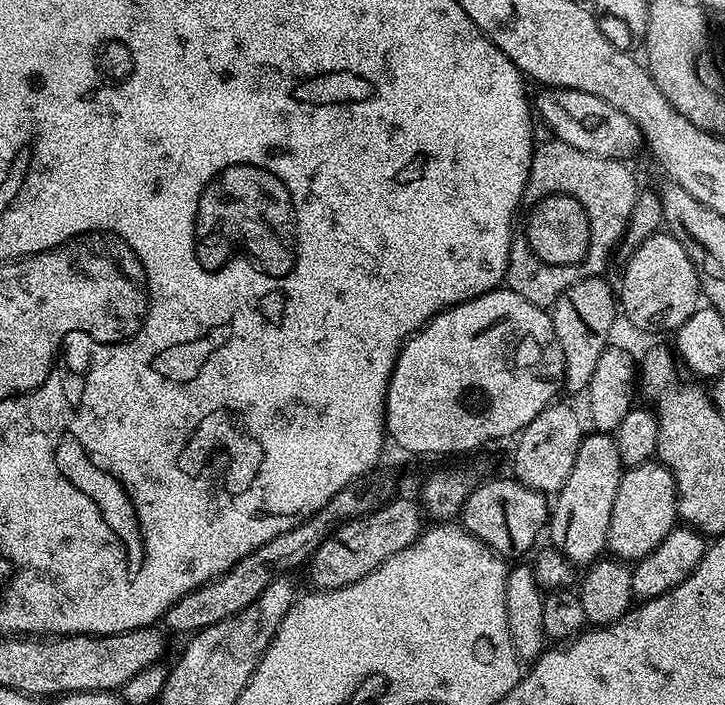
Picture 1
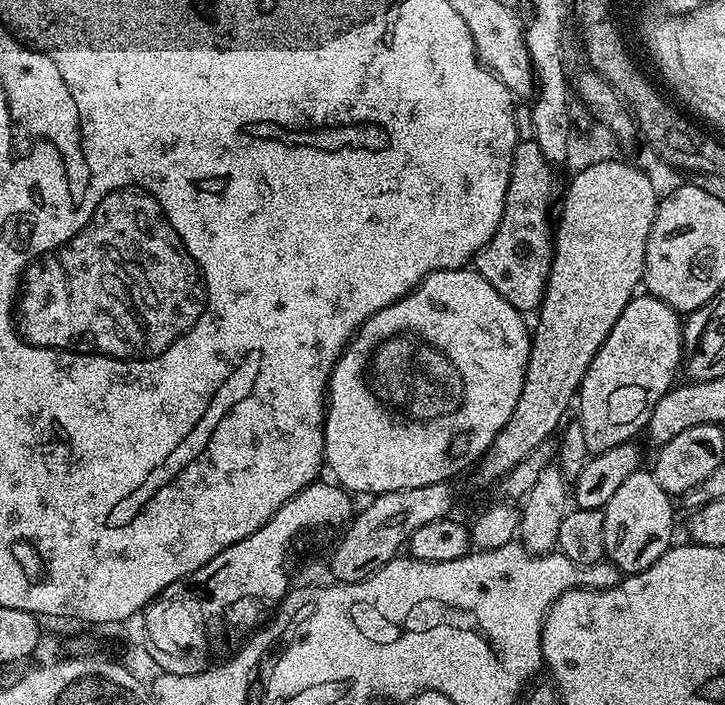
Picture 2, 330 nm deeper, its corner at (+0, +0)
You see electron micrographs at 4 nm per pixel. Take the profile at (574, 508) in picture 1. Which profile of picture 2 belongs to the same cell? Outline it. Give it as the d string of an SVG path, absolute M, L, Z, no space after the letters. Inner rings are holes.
M637 294L622 310L618 322L614 322L614 330L602 342L598 354L594 354L594 362L586 370L580 383L578 423L582 426L582 434L586 437L589 453L605 452L619 444L627 444L636 435L643 433L648 426L648 419L658 406L658 398L666 394L669 388L677 383L676 368L681 367L684 355L684 330L681 313L673 310L669 304L647 294Z

